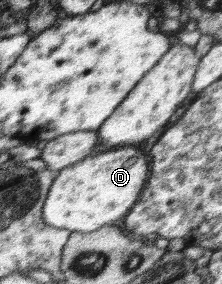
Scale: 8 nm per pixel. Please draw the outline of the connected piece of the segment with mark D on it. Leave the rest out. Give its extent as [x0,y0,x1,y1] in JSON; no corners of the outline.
[43,147,149,232]

